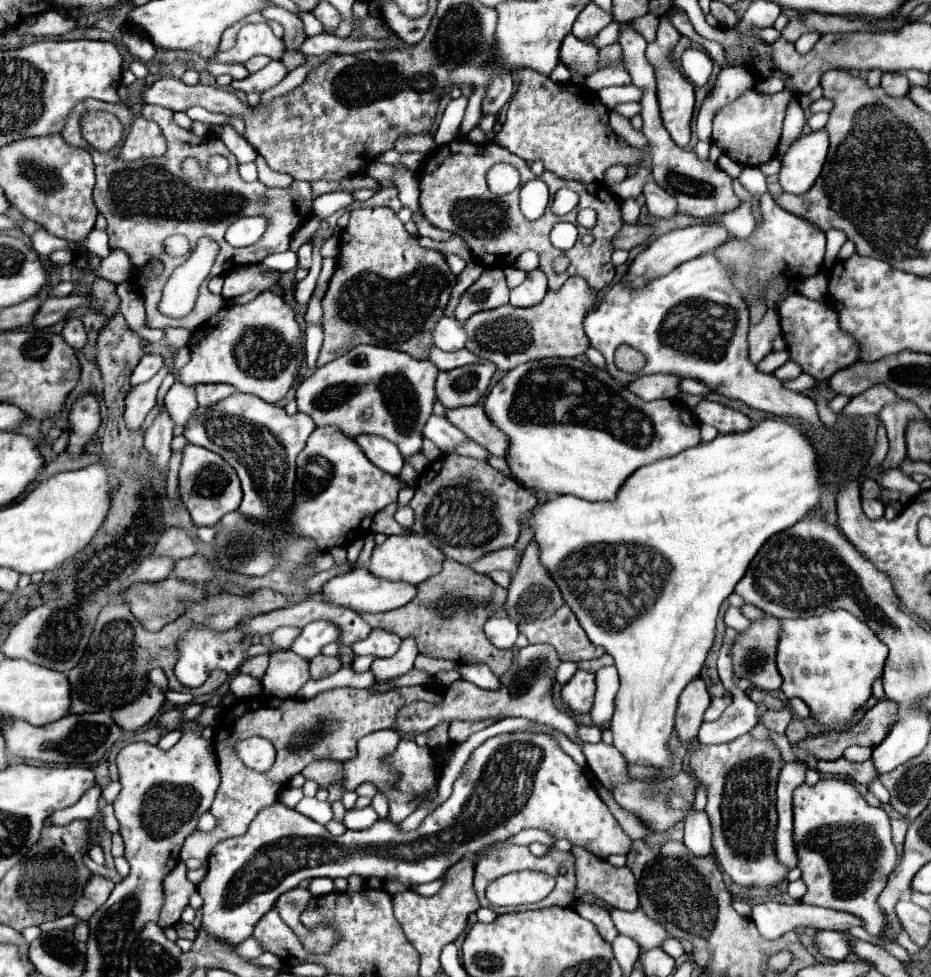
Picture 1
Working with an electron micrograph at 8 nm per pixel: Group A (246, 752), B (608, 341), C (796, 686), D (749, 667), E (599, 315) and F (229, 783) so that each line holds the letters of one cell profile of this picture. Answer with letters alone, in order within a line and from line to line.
A
B E
C
D
F

